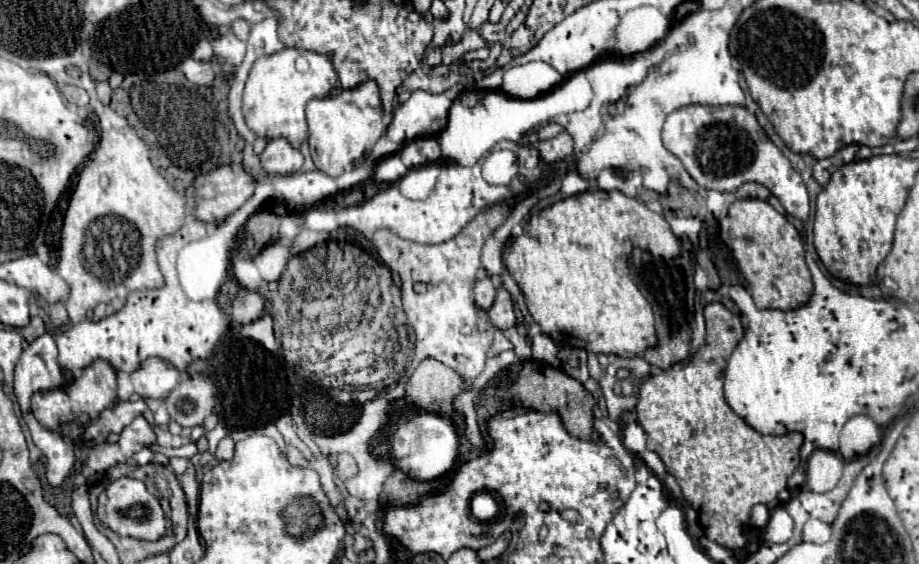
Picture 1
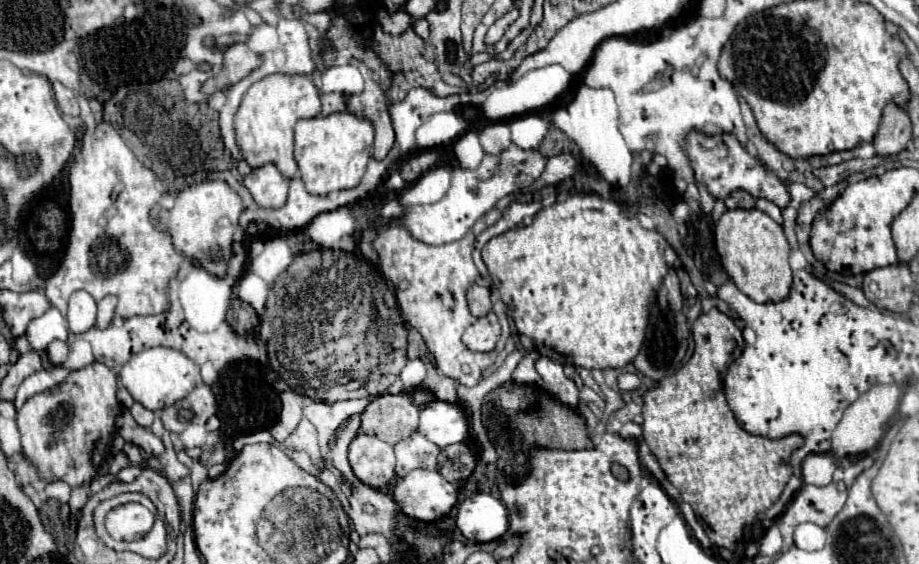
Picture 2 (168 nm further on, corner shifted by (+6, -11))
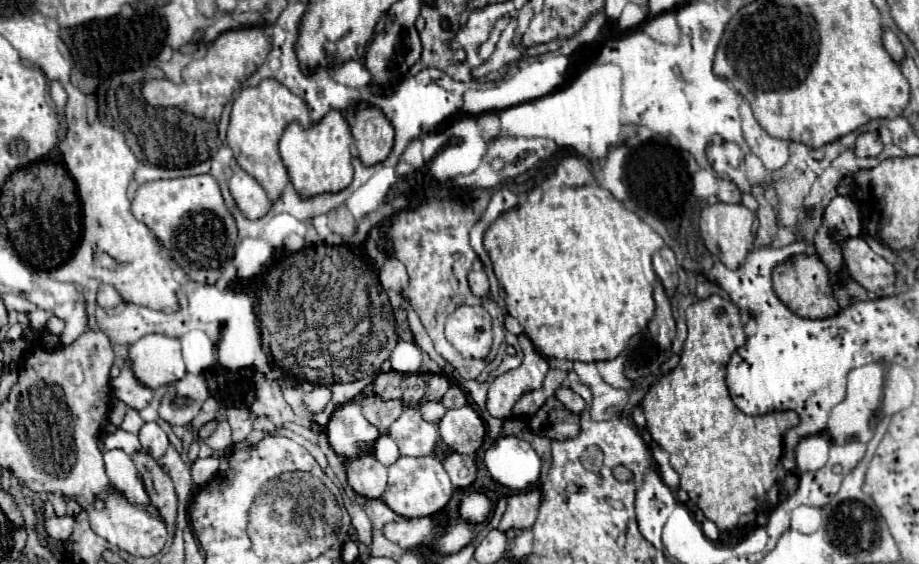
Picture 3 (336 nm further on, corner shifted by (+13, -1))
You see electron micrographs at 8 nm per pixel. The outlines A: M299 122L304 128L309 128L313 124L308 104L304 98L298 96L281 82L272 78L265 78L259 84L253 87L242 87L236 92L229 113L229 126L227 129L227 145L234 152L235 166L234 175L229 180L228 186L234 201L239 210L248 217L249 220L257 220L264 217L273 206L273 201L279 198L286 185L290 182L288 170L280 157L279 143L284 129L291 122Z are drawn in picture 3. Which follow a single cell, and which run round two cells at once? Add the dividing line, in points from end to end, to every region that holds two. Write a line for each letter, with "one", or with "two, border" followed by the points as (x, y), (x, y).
A: two, border (236, 168), (242, 168), (257, 179), (273, 200)

